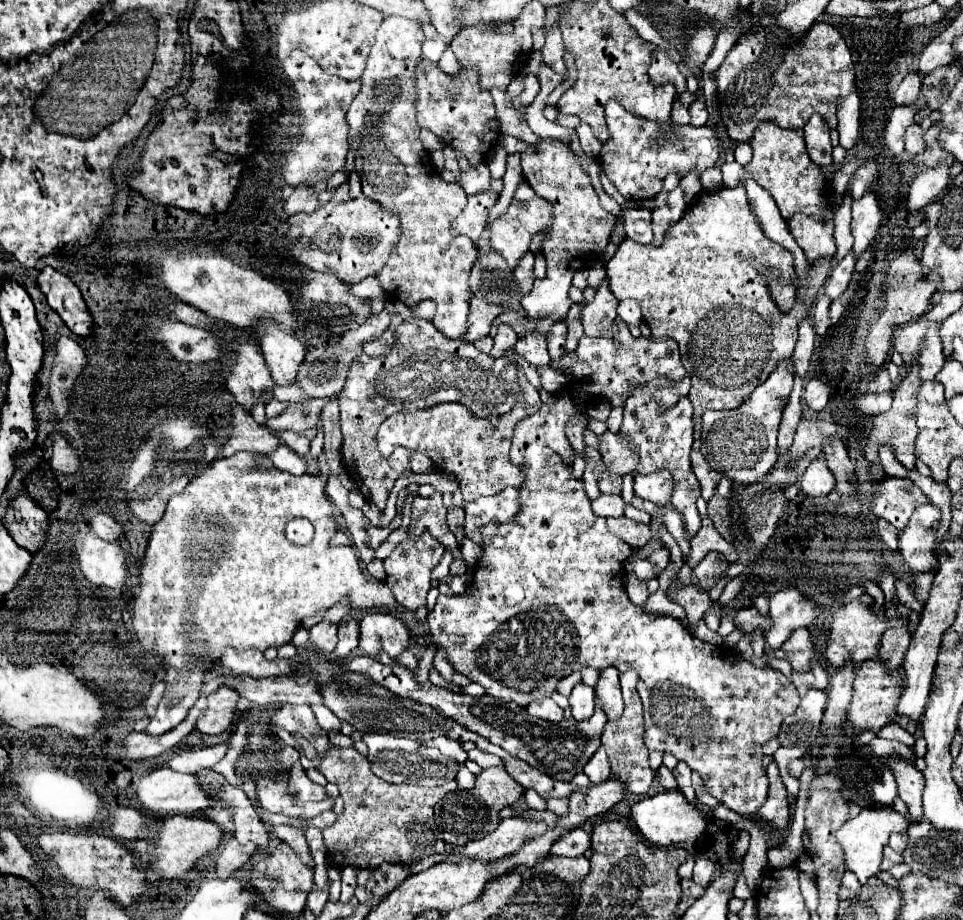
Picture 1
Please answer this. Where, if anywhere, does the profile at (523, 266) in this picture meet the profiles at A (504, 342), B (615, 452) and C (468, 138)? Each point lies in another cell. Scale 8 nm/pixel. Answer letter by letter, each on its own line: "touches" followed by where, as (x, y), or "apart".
A: apart
B: apart
C: apart

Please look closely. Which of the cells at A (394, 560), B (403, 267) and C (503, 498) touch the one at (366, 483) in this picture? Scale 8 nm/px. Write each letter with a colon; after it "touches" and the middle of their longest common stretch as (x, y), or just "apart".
A: apart
B: touches (442, 332)
C: apart

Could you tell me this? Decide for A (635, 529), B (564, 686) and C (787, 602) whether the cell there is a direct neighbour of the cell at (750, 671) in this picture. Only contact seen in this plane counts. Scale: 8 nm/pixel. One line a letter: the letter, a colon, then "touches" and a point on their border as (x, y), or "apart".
A: touches (617, 535)
B: touches (565, 676)
C: apart

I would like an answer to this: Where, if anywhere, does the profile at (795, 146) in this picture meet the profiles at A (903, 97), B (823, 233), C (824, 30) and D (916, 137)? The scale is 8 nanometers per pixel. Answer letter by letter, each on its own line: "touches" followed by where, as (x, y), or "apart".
A: apart
B: touches (809, 216)
C: touches (775, 124)
D: apart

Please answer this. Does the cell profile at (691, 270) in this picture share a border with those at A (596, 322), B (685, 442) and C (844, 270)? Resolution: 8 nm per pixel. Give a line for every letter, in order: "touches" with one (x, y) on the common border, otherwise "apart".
A: touches (611, 290)
B: touches (691, 446)
C: touches (826, 278)

